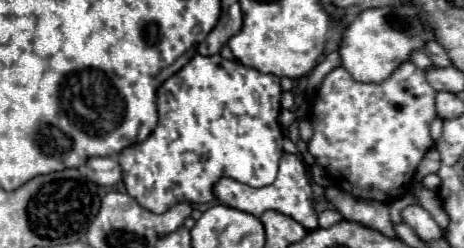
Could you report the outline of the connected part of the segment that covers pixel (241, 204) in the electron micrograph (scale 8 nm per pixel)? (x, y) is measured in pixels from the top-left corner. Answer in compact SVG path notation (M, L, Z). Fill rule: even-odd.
M284 154L282 160L280 160L280 170L278 170L278 178L274 180L274 184L270 186L264 186L264 188L252 188L245 184L240 184L232 178L220 178L216 184L214 184L214 196L230 206L230 208L236 208L236 210L242 210L242 212L248 212L252 216L260 216L262 212L266 210L278 210L290 218L294 218L298 224L302 224L306 230L314 230L318 228L318 216L314 212L314 196L312 196L312 186L310 186L310 180L306 176L306 168L304 168L304 162L298 160L294 154Z

